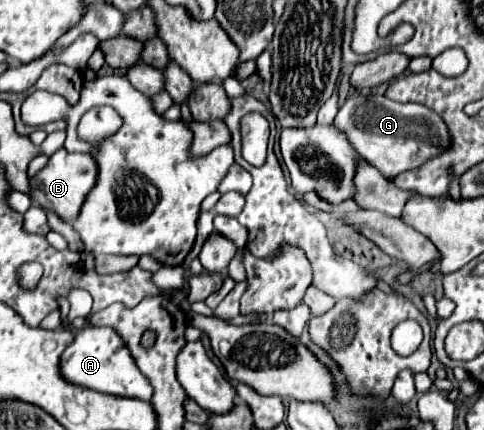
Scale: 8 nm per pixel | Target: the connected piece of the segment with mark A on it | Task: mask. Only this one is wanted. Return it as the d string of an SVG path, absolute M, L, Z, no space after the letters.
M86 325L74 331L74 341L60 355L60 375L72 385L114 397L134 397L140 401L150 401L152 397L148 379L142 377L130 351L120 343L120 335L110 327Z

